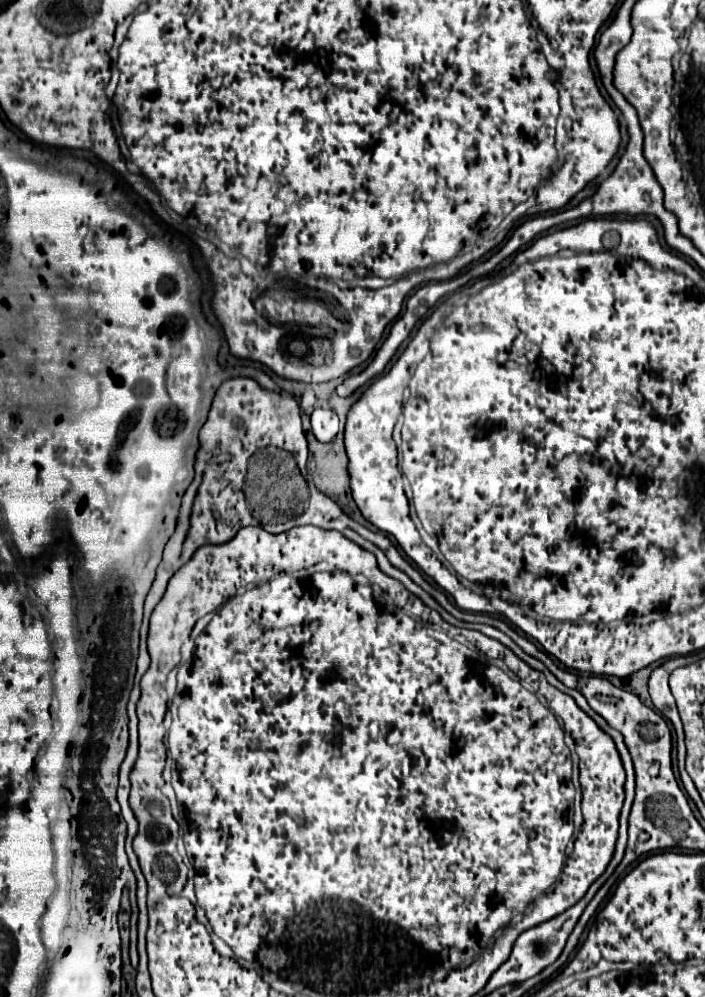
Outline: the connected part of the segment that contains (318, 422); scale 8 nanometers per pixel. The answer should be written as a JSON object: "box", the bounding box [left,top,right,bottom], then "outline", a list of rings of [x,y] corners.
{"box":[311,409,339,443],"outline":[[[317,409],[311,413],[311,427],[313,427],[313,435],[319,441],[327,443],[339,431],[339,417],[333,409]]]}

